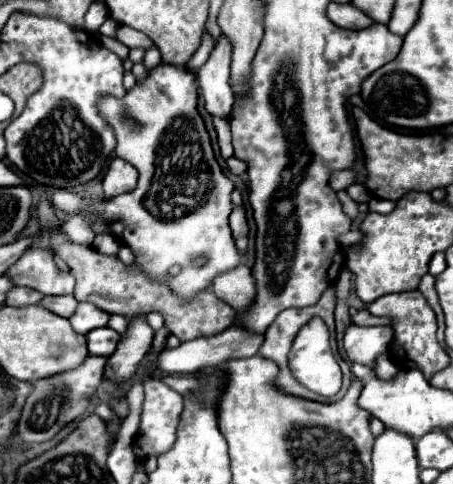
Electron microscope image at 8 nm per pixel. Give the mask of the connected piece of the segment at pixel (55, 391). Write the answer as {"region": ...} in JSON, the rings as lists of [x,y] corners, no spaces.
{"region":[[[87,356],[87,360],[79,364],[79,368],[71,368],[67,372],[33,382],[31,394],[23,408],[23,416],[19,420],[19,428],[17,428],[19,438],[23,442],[47,442],[55,438],[57,432],[61,432],[69,422],[81,418],[91,406],[95,390],[101,384],[105,364],[107,364],[107,358],[103,356]]]}

